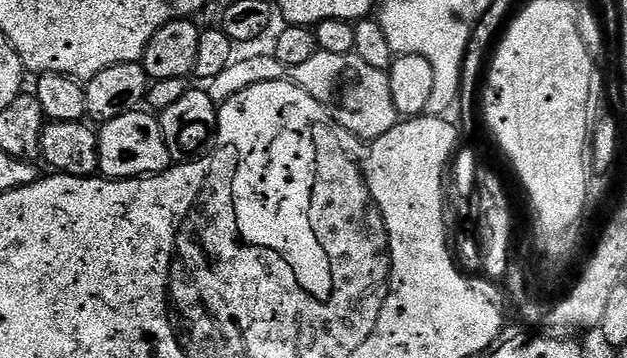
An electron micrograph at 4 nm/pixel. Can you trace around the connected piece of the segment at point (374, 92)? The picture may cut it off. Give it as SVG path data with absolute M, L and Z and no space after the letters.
M319 51L312 55L312 59L300 63L300 67L292 70L292 80L304 91L308 91L312 99L321 103L347 134L350 132L358 137L373 139L392 131L392 127L400 120L396 103L392 103L389 72L371 67L354 52L332 55Z

